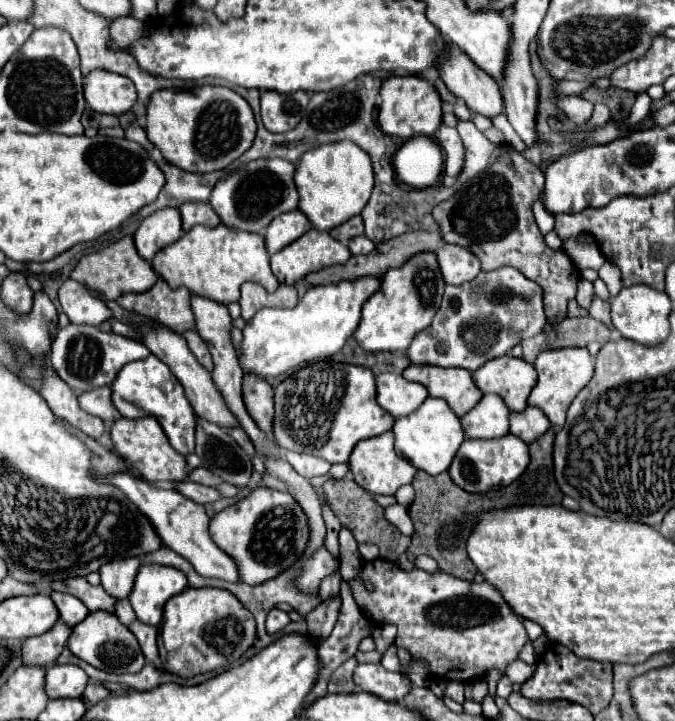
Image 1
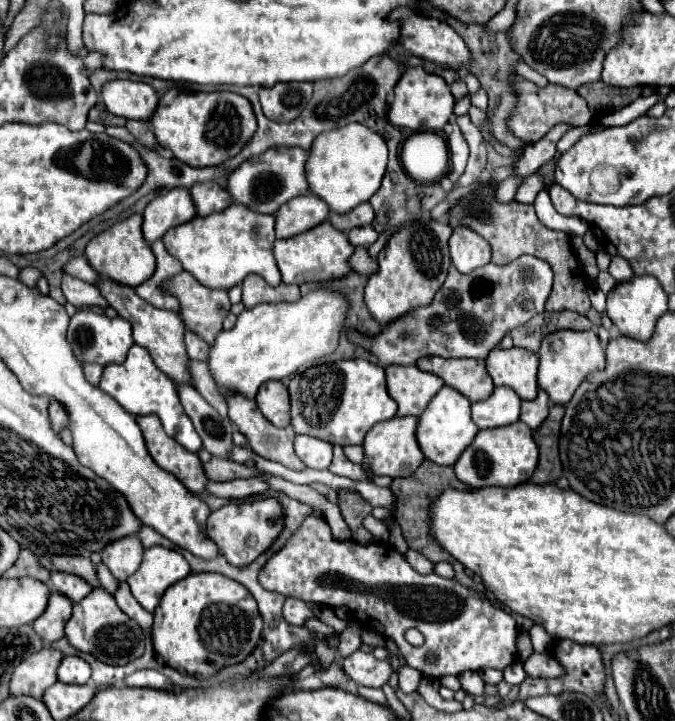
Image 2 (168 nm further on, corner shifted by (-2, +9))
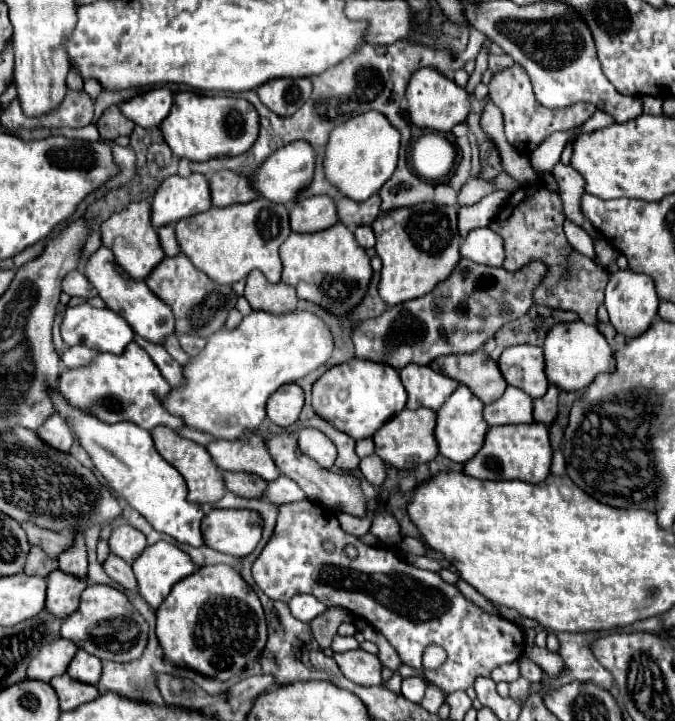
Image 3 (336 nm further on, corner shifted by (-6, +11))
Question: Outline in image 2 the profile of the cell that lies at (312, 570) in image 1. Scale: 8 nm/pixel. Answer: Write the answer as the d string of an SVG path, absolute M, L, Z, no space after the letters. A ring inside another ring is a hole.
M308 515L284 547L266 561L258 573L258 583L266 591L298 597L306 603L348 607L354 621L394 641L406 665L418 669L424 677L458 677L464 671L486 667L506 669L516 661L518 629L508 613L494 609L480 593L466 589L456 579L444 579L436 573L420 575L390 545L334 541L328 523L316 515ZM408 629L418 629L424 635L420 647L404 639ZM428 651L438 655L436 663L424 661Z

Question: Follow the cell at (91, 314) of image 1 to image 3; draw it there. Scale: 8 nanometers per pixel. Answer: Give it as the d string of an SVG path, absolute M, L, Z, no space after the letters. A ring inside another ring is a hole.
M78 269L76 271L70 271L64 279L62 279L62 291L66 291L70 297L72 295L78 295L78 297L98 297L98 291L90 285L90 281L86 279L84 273L80 273Z

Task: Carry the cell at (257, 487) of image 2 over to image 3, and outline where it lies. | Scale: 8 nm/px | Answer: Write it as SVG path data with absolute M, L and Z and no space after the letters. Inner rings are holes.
M280 475L278 481L268 481L268 487L266 487L266 493L264 493L264 499L270 501L270 503L290 503L290 501L298 501L298 499L304 499L304 491L288 477Z

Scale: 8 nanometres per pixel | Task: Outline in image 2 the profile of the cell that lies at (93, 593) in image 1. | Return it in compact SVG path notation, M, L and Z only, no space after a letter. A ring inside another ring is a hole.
M42 555L40 563L48 571L74 573L78 577L88 579L92 585L98 585L96 569L94 569L94 565L92 565L92 561L88 557L82 557L82 555Z

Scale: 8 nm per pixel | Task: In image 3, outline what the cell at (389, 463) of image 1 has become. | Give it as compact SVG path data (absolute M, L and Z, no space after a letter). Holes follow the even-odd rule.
M404 409L402 413L394 415L390 421L386 421L382 425L382 429L378 429L378 433L374 433L374 445L376 445L376 455L398 467L398 469L414 469L422 463L428 463L430 459L434 459L438 455L438 447L434 441L434 419L436 413L432 409Z

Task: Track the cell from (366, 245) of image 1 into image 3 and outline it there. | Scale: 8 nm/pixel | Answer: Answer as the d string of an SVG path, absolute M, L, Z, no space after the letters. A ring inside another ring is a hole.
M360 225L358 229L354 229L354 237L360 243L360 247L364 247L364 249L374 247L374 231L370 225Z

